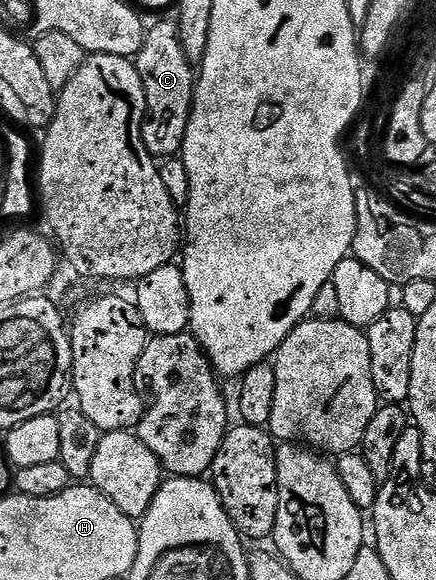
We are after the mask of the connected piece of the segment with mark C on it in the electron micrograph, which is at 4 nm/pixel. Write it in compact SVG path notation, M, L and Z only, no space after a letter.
M171 21L159 22L152 29L150 27L144 33L135 63L145 88L147 115L142 130L145 146L157 160L176 157L183 148L196 83L193 64L181 47L178 25Z

